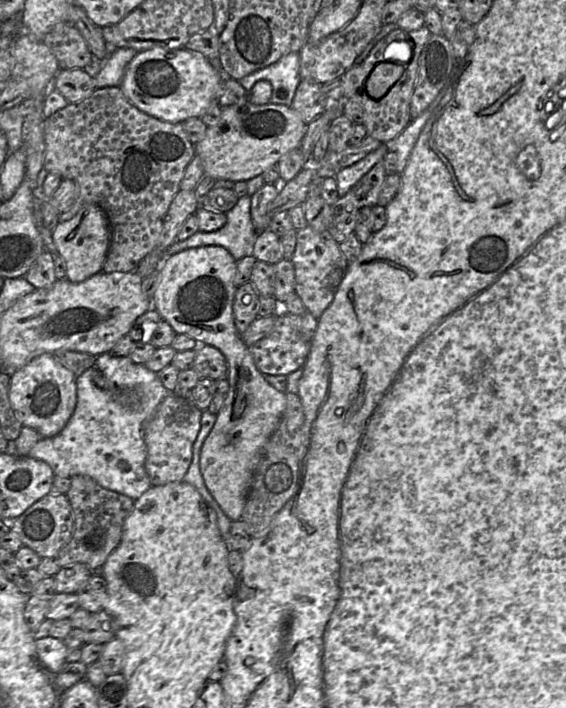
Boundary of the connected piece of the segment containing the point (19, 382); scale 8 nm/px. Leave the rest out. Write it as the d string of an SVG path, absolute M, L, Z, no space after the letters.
M42 354L11 372L9 401L18 420L39 433L53 437L60 433L72 417L77 404L76 375L53 354Z

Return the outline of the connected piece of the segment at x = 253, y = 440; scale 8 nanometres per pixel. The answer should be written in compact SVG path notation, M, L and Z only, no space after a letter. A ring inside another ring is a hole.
M218 245L188 248L167 256L159 268L159 283L152 298L152 307L177 334L186 334L199 345L213 346L226 358L229 391L202 445L200 471L209 492L231 521L241 520L254 472L286 407L286 394L267 382L235 326L236 262Z

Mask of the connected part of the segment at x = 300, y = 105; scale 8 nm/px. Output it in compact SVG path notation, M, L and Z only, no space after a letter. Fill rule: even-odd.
M302 79L296 89L291 107L308 124L328 109L328 100L321 83Z

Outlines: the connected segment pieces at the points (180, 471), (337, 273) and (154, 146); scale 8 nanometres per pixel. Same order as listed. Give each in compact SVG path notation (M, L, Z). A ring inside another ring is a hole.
M171 392L159 403L144 431L145 470L151 486L184 481L192 461L193 444L200 430L202 412L192 401L177 392Z
M309 225L298 230L291 261L294 266L295 293L302 300L307 312L319 319L332 303L350 263L328 231L319 232Z
M112 86L96 88L89 97L76 103L69 103L66 107L45 119L44 139L45 152L43 168L49 172L59 174L62 178L74 181L78 186L78 197L75 203L69 210L60 214L59 222L65 222L73 218L84 205L95 204L101 207L107 215L111 228L111 243L103 264L102 272L133 272L144 257L157 245L170 204L176 193L180 190L180 182L184 176L187 165L195 155L194 144L189 141L182 123L165 122L144 113L128 101L120 86Z

